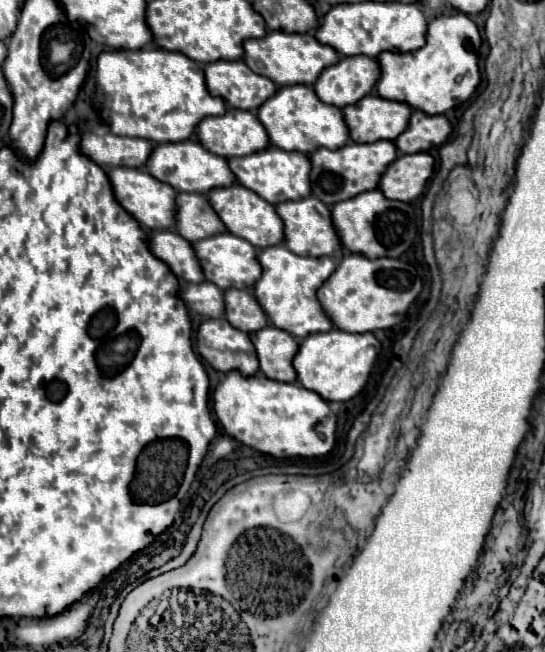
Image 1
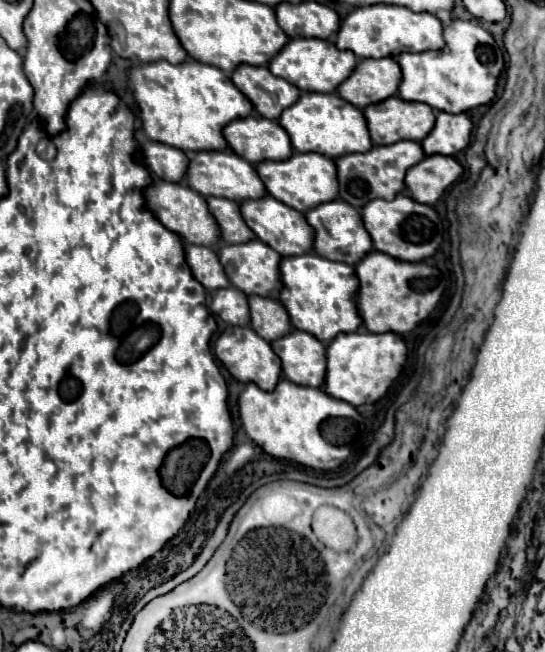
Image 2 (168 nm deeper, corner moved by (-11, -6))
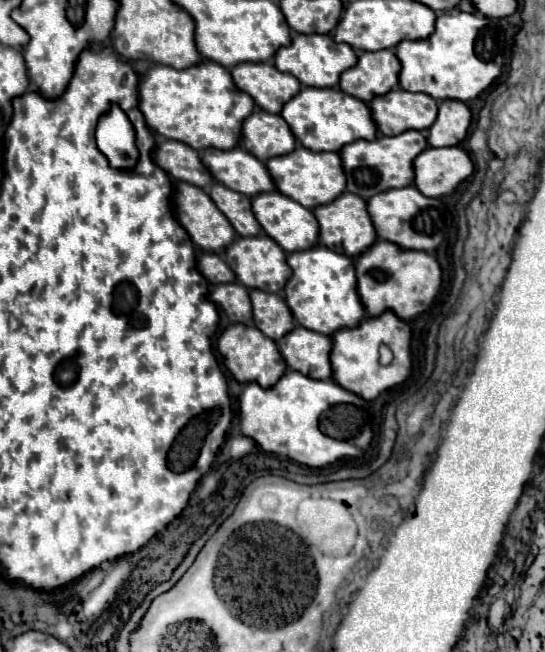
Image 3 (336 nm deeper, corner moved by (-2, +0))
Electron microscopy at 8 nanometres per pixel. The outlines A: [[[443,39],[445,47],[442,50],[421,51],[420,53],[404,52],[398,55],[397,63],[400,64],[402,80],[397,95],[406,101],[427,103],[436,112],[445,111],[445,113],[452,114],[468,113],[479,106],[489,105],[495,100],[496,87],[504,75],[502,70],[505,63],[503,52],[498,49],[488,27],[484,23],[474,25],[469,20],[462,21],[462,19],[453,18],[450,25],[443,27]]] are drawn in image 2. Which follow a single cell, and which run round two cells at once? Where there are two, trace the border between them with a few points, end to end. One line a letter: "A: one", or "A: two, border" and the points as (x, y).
A: one

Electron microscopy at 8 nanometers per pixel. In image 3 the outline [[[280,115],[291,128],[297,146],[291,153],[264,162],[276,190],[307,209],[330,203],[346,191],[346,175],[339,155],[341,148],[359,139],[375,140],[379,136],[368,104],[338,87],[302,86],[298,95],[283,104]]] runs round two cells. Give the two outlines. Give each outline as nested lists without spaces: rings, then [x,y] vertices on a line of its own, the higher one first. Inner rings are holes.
[[[302,86],[298,95],[283,104],[280,115],[291,128],[297,145],[315,152],[341,152],[343,146],[353,141],[375,140],[379,136],[368,104],[347,95],[338,87]]]
[[[297,145],[291,153],[273,157],[264,163],[276,190],[307,209],[330,203],[346,191],[346,175],[339,152],[315,152]]]

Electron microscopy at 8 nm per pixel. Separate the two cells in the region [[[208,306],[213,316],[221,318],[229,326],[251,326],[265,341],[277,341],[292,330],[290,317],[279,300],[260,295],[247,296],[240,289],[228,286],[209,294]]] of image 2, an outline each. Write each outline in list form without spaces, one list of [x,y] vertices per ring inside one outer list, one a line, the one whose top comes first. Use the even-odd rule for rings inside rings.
[[[228,286],[211,292],[208,306],[213,316],[221,318],[229,326],[250,326],[248,296],[236,287]]]
[[[252,295],[248,296],[248,301],[250,326],[257,335],[269,342],[289,335],[292,330],[290,317],[279,300]]]

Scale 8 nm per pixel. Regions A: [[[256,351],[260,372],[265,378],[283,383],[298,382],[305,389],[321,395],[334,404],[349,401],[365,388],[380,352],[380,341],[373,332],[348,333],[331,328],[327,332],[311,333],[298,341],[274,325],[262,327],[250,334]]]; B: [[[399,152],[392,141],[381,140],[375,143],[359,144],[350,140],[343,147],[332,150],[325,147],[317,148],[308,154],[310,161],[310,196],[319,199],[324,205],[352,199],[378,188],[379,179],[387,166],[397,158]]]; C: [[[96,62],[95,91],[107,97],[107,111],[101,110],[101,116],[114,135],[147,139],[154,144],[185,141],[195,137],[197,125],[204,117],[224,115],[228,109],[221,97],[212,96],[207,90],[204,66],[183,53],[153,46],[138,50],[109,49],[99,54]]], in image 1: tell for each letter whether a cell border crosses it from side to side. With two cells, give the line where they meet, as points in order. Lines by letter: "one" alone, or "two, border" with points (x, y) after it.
A: two, border (299, 341), (291, 362), (296, 374), (296, 381)
B: one
C: one

